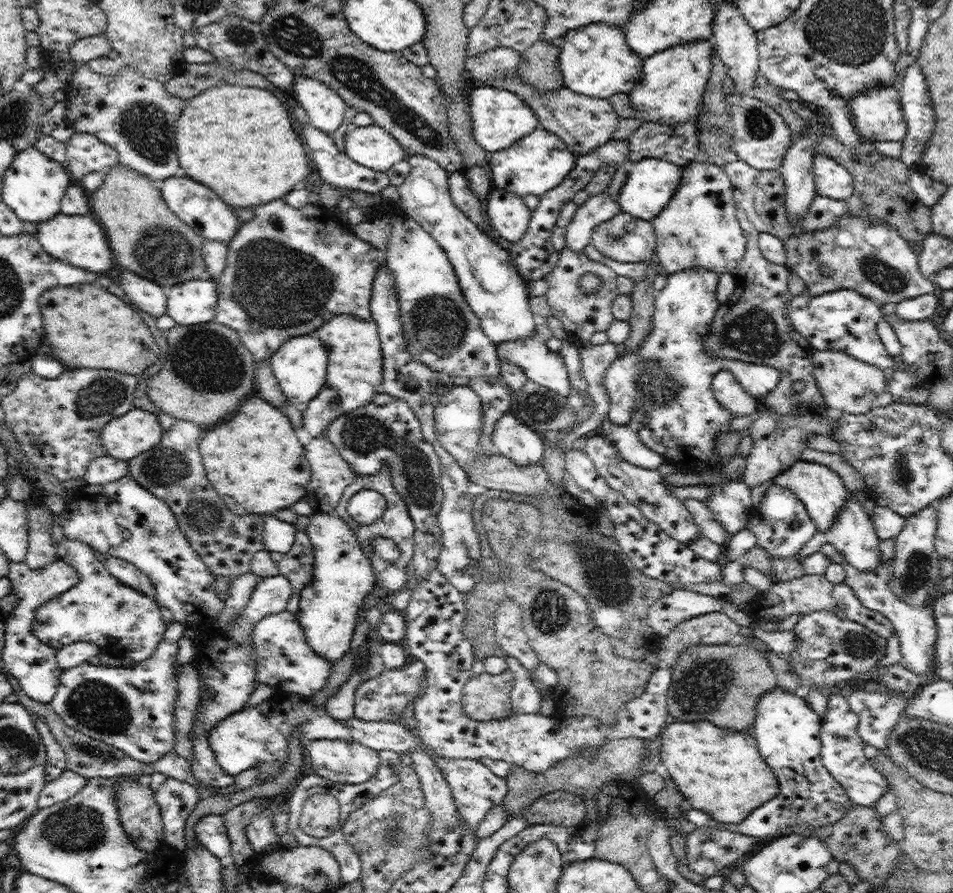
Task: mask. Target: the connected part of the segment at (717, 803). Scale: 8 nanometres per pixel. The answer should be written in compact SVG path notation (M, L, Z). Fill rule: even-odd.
M704 720L672 722L665 725L659 736L662 738L659 755L678 790L696 810L710 814L718 823L738 826L752 810L779 794L777 777L758 754L756 740L750 734L724 730Z

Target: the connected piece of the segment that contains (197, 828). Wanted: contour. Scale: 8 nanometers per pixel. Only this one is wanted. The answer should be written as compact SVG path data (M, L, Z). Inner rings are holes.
M222 815L204 816L194 825L194 832L198 843L212 852L214 857L221 859L231 855L231 844Z

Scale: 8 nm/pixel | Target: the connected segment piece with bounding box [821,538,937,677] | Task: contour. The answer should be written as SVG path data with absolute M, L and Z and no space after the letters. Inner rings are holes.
M894 539L881 540L879 549L881 550L881 564L876 570L864 572L854 568L846 559L833 547L832 544L823 544L821 551L828 556L834 563L839 564L845 570L845 582L854 591L858 600L873 611L884 614L893 624L894 630L898 635L902 662L908 670L919 674L921 677L930 674L935 670L935 644L937 641L937 622L935 614L930 605L912 606L900 600L890 589L892 573L889 571L889 562L893 559Z

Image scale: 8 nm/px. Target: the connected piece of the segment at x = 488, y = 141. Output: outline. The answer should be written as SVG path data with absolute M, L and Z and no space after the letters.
M478 87L471 91L468 96L473 135L476 142L489 154L512 146L523 136L530 134L538 125L536 114L518 94L506 89L496 87Z

